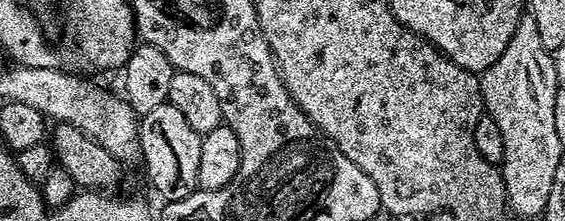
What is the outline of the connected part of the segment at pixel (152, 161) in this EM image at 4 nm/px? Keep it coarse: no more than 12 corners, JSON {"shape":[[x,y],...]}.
{"shape":[[170,103],[139,117],[141,165],[164,202],[199,189],[203,138]]}

